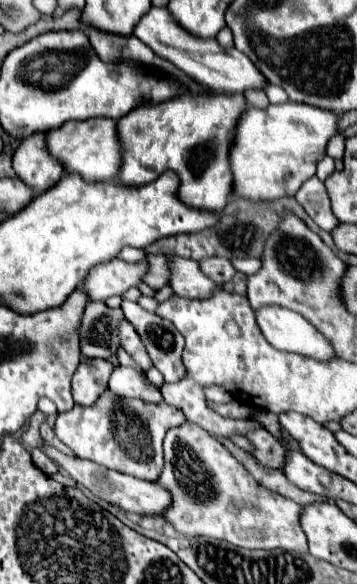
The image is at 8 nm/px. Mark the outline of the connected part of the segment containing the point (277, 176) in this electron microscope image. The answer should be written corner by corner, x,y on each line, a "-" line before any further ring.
269,104
265,110
257,110
249,106
245,114
241,116
237,130
235,130
235,142
231,150
231,170
235,176
235,196
247,198
247,200
275,200
283,196
295,196
299,186
315,176
317,162
325,156
327,142
339,132
339,114
309,106
309,104

